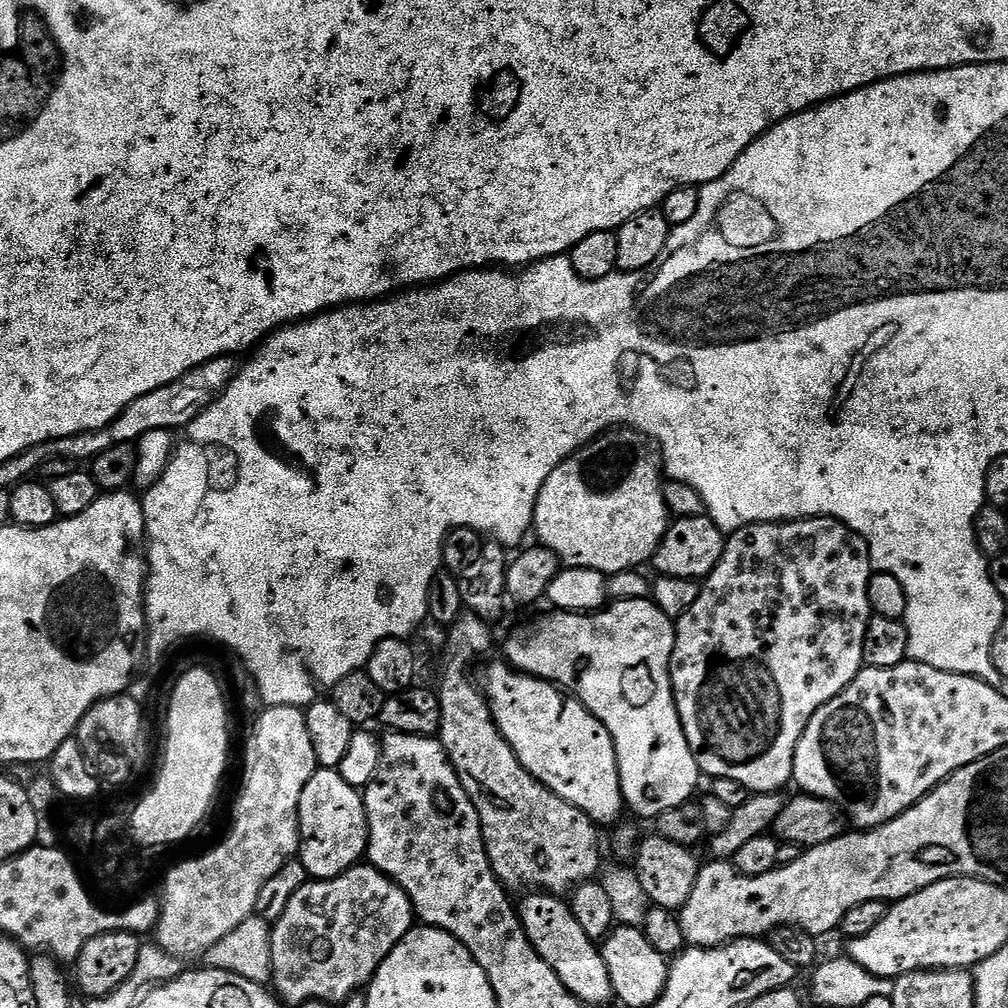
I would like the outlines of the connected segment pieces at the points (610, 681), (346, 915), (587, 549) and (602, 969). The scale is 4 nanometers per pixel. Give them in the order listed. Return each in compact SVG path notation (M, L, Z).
M651 599L642 600L617 600L609 603L603 610L597 610L591 614L582 612L561 612L559 610L549 611L549 616L540 616L537 620L532 620L529 624L524 624L521 628L516 628L508 636L508 641L504 644L503 659L511 664L517 672L524 672L528 676L537 676L540 680L547 680L549 684L556 685L565 693L571 694L579 700L584 707L590 710L590 714L597 716L610 730L610 738L616 747L616 761L620 771L620 789L624 795L624 803L629 809L632 808L640 816L655 818L662 815L666 810L674 810L674 806L682 806L693 799L696 787L702 781L702 773L690 746L686 742L686 734L682 730L680 715L676 709L676 699L672 693L672 675L668 667L672 661L672 651L674 650L674 638L676 637L676 625L662 610L653 604Z
M367 862L329 880L309 879L290 898L282 918L271 925L271 987L285 1005L307 1006L315 1000L325 1006L343 1005L354 993L367 989L390 950L413 927L408 895Z
M609 430L604 435L590 441L586 447L580 448L570 458L562 461L554 470L554 474L550 474L550 478L546 478L546 486L542 486L542 490L536 499L532 528L534 529L534 536L536 532L537 538L540 539L537 541L543 547L549 548L560 559L564 568L585 568L586 570L598 570L605 574L611 574L639 569L641 567L639 564L647 565L651 561L652 555L658 550L669 523L670 513L666 502L662 498L662 468L650 447L649 441L635 430Z
M528 894L518 904L518 915L528 941L534 950L548 963L550 970L558 974L562 986L570 990L572 996L580 999L581 1005L604 1004L613 999L614 993L608 967L604 961L604 953L597 941L586 938L582 925L574 918L571 907L564 904L556 894Z

